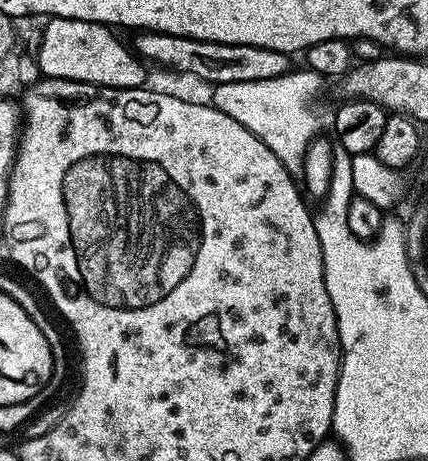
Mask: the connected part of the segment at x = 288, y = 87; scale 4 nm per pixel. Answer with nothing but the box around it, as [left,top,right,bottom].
[209,69,324,173]

